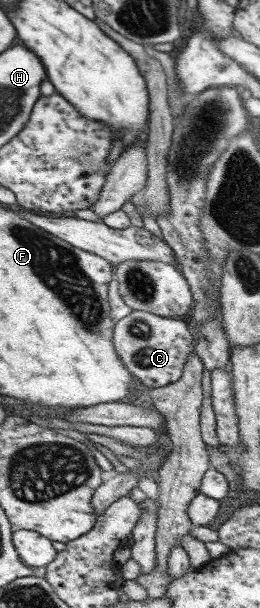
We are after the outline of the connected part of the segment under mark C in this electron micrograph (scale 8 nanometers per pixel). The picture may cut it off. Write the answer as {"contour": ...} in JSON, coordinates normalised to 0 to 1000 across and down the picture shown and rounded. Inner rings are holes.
{"contour":[[[508,510],[450,530],[442,561],[450,581],[504,613],[585,640],[688,627],[708,617],[712,604],[723,604],[727,586],[742,584],[731,531],[550,510]]]}

